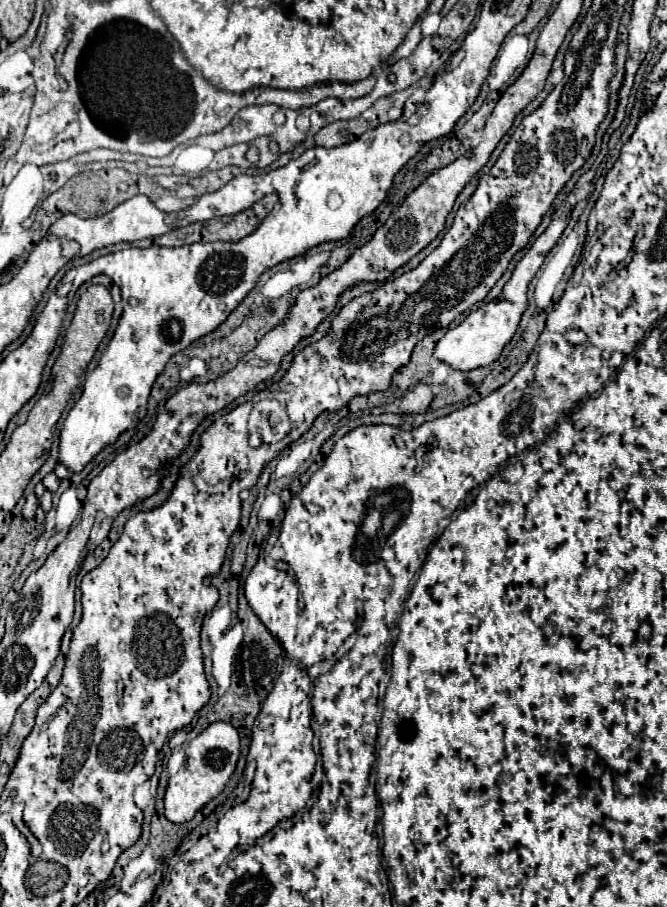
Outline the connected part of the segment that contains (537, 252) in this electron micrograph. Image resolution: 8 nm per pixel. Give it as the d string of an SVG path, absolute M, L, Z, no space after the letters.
M558 212L552 216L552 222L550 226L546 228L546 232L542 236L536 238L536 242L532 244L532 248L528 250L528 254L518 262L518 266L514 268L514 274L512 278L506 282L506 288L504 288L504 296L502 300L494 300L494 302L488 302L484 304L480 310L468 314L464 318L462 324L458 324L456 328L450 328L444 338L436 344L436 350L434 350L434 356L440 358L442 362L450 364L452 368L456 370L472 370L472 368L480 368L480 366L488 366L492 364L494 360L498 360L498 356L502 354L504 346L510 342L510 338L514 336L514 332L518 330L518 324L520 324L520 318L522 314L526 312L528 308L528 286L532 282L532 278L536 276L536 272L540 270L544 258L546 258L548 252L554 248L558 242L558 238L562 236L564 228L566 228L568 220L562 218Z

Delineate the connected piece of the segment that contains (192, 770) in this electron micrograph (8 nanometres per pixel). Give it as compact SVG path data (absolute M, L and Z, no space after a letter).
M214 722L204 732L200 732L186 746L186 764L178 776L168 780L164 794L164 814L174 824L184 824L194 818L194 814L204 808L212 798L216 798L226 782L230 780L240 756L240 736L238 730L228 722Z

